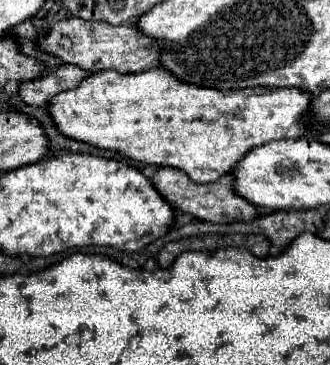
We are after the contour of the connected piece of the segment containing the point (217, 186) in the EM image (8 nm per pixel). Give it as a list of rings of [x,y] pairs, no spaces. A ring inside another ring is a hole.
[[[160,167],[152,181],[154,181],[156,189],[162,193],[162,197],[176,211],[196,215],[204,221],[210,221],[210,223],[238,223],[238,221],[244,221],[244,223],[248,223],[248,221],[254,221],[258,217],[256,207],[234,191],[234,177],[232,175],[224,175],[224,177],[220,177],[220,181],[216,181],[212,185],[198,185],[180,169]]]

